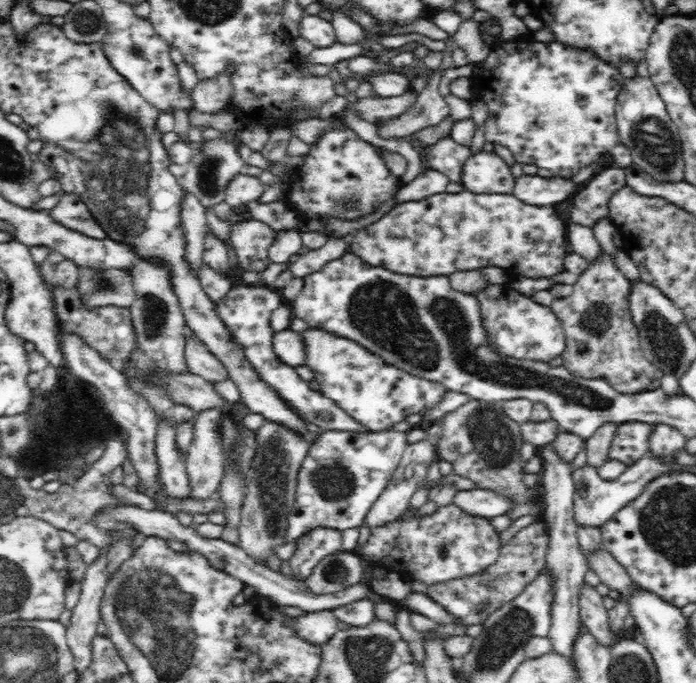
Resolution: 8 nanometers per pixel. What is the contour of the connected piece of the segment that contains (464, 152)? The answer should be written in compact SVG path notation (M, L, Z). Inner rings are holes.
M450 136L426 146L428 168L442 172L451 182L461 183L463 166L470 155L470 148L457 144Z

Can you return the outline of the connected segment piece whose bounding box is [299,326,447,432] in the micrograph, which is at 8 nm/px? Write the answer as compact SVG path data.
M322 328L299 333L307 367L314 372L320 392L333 400L348 416L361 421L366 431L385 431L410 414L436 407L447 388L440 382L414 376L369 352L364 346Z

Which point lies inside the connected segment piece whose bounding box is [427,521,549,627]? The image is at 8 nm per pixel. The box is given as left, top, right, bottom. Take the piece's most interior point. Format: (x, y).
(472, 599)

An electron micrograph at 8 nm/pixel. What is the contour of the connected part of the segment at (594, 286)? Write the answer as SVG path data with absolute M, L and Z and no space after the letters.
M602 252L578 275L572 294L554 299L550 306L564 327L564 368L583 379L604 379L622 394L649 389L656 372L641 350L640 333L629 309L631 290L630 280L616 268L614 258Z

